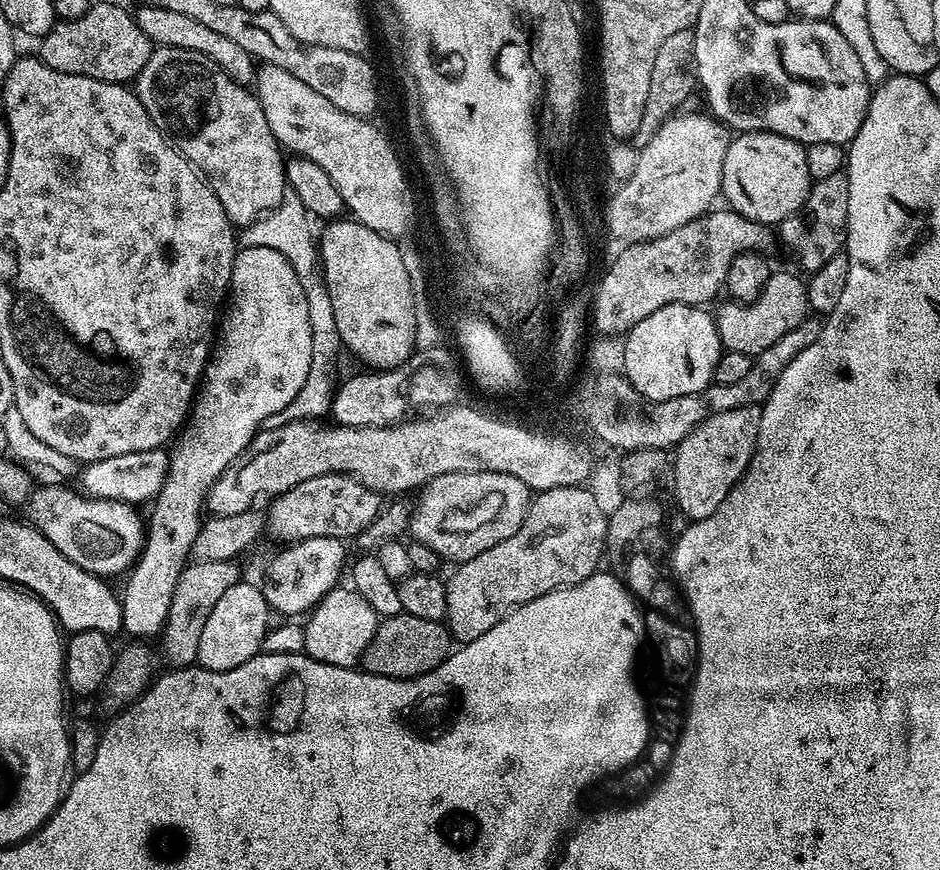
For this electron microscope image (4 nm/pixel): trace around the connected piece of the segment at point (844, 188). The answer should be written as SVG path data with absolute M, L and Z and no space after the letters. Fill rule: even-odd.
M844 172L830 174L830 178L815 181L808 191L806 202L796 215L778 225L778 240L792 255L801 273L818 271L834 254L844 252L848 242L848 211L850 210L850 182ZM780 232L780 236L779 236Z

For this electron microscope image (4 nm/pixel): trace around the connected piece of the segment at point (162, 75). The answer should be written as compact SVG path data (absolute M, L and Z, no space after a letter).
M157 47L136 76L134 91L154 126L208 181L234 226L252 224L283 202L286 156L262 114L259 98L231 80L209 56Z

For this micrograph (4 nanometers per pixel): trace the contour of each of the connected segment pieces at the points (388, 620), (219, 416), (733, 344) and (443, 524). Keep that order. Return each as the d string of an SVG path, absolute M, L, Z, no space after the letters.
M407 614L386 616L381 619L370 646L364 651L362 668L363 671L372 672L375 676L385 676L395 680L411 680L413 676L421 676L427 672L432 672L438 666L442 666L442 662L446 662L446 658L453 650L454 637L448 631L447 623L439 620L427 620L426 618L414 618Z
M266 246L241 247L237 251L232 267L230 295L226 300L227 308L228 313L225 316L223 313L219 321L218 335L204 374L200 377L192 411L171 445L168 477L155 500L151 501L152 517L146 520L146 535L140 557L127 573L128 581L120 596L123 631L129 632L132 638L159 637L163 633L170 614L170 602L174 602L174 586L178 586L182 570L190 563L194 538L198 538L202 523L200 511L205 511L209 490L216 479L248 449L248 443L256 437L256 433L271 421L268 419L271 416L279 417L281 410L294 402L298 390L302 390L306 378L314 372L306 290L302 290L302 282L298 274L294 274L294 266L290 266L281 252Z
M773 271L766 286L762 286L762 294L758 294L754 302L727 302L728 304L722 305L720 309L715 309L716 329L720 335L721 345L727 351L754 358L762 354L762 350L770 350L770 346L774 346L774 342L778 342L782 334L790 334L794 326L802 326L802 322L809 319L808 285L803 275L792 272Z
M455 472L442 474L429 484L419 489L416 508L411 509L408 521L408 532L411 539L426 542L430 550L434 550L445 561L463 562L482 554L482 550L490 550L490 546L498 546L498 542L506 542L510 534L514 534L522 526L528 513L530 490L518 478L510 474L497 472Z

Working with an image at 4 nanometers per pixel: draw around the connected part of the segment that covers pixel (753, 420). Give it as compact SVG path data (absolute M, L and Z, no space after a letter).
M751 404L738 406L738 410L713 412L676 445L671 457L670 481L676 504L685 521L710 518L710 514L726 502L730 490L734 490L734 486L744 477L744 471L756 453L758 426L762 422L760 410L761 405Z

